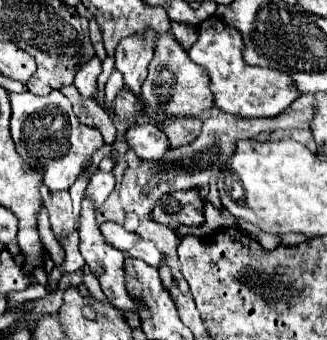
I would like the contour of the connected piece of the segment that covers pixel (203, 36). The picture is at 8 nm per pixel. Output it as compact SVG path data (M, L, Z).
M209 16L199 24L199 38L191 46L189 56L209 72L215 106L223 112L237 114L241 118L273 118L299 98L297 88L293 88L293 80L289 80L285 72L245 64L241 32L227 26L219 16Z

